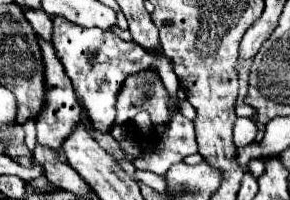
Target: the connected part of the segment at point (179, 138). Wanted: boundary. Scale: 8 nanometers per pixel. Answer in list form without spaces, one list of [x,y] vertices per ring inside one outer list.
[[[174,106],[174,114],[166,126],[166,132],[160,138],[158,150],[150,154],[148,152],[142,154],[140,158],[134,160],[134,166],[164,176],[172,164],[182,162],[188,154],[196,154],[196,152],[198,152],[198,144],[194,136],[194,124],[178,112],[178,106]]]

